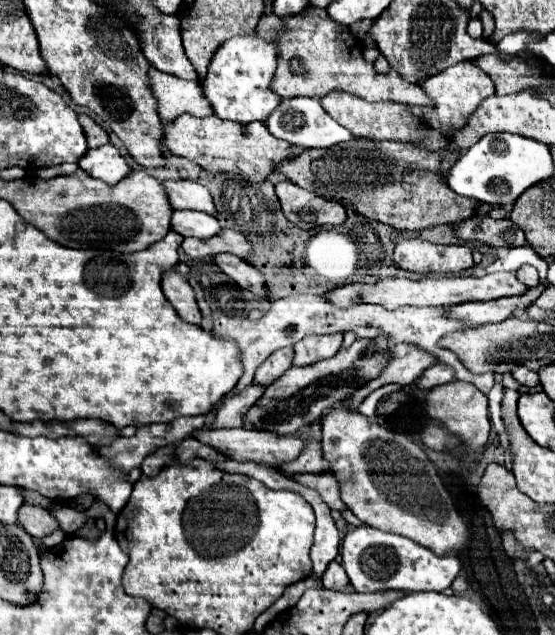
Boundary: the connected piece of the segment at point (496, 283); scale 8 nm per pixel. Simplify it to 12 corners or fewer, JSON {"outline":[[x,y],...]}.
{"outline":[[514,273],[346,283],[326,301],[450,307],[526,293]]}

